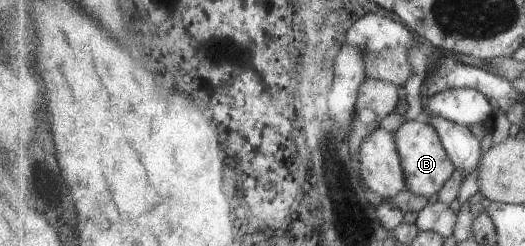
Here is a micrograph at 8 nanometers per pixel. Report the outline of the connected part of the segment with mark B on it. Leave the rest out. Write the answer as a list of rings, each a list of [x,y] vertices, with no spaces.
[[[419,118],[404,122],[394,134],[406,172],[407,189],[427,198],[438,194],[448,179],[457,173],[455,163],[448,155],[439,131],[424,118]]]

